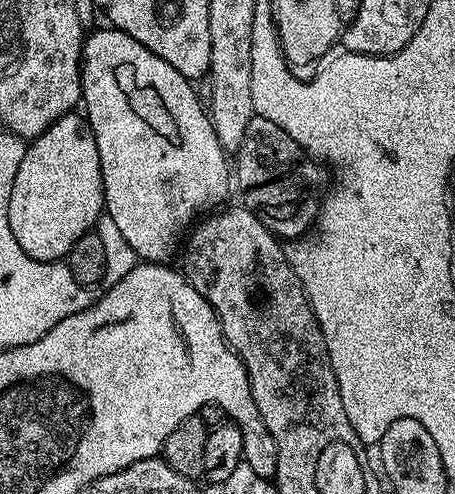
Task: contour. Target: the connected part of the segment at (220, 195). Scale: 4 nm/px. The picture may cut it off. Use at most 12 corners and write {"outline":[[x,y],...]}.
{"outline":[[114,27],[84,36],[105,213],[167,263],[232,192],[194,84]]}

